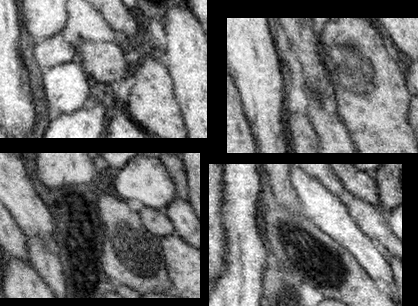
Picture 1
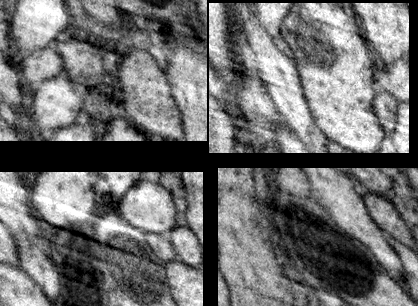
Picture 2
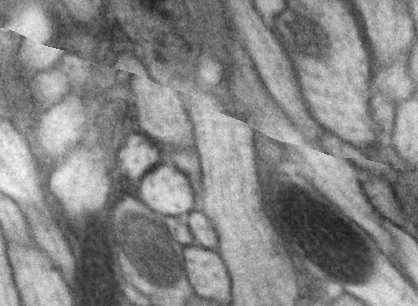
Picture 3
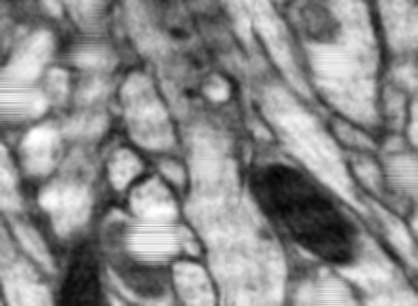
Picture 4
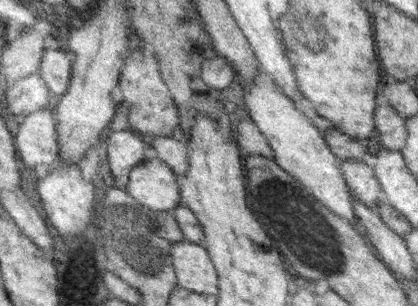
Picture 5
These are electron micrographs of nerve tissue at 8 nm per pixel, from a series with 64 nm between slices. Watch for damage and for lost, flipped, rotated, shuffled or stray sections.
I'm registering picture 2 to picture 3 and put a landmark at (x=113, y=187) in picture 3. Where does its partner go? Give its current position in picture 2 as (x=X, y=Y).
(x=96, y=202)

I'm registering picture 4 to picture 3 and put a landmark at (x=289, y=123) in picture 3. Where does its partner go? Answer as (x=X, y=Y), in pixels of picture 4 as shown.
(x=302, y=111)

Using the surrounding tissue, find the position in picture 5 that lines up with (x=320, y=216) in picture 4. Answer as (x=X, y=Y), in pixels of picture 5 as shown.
(x=318, y=231)

